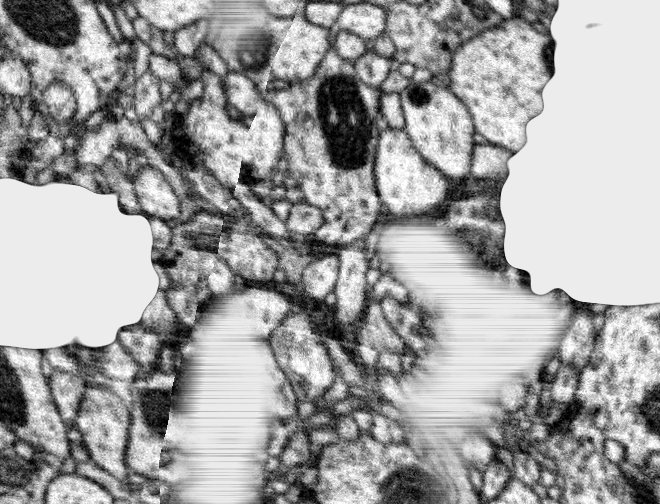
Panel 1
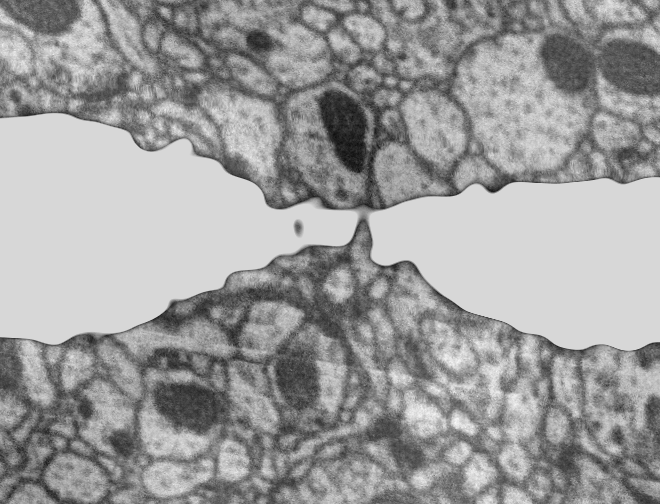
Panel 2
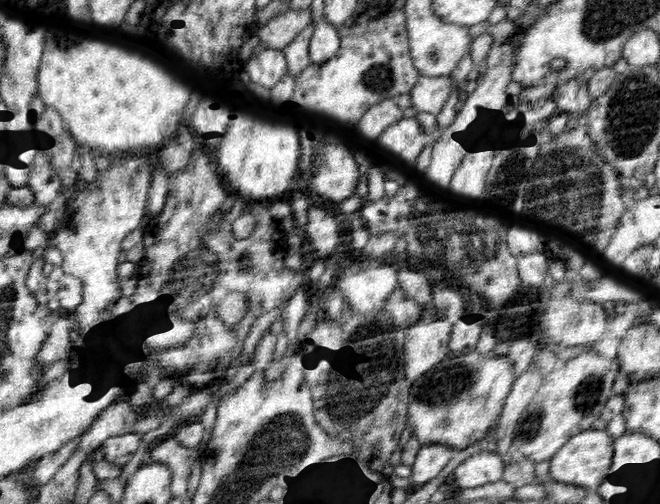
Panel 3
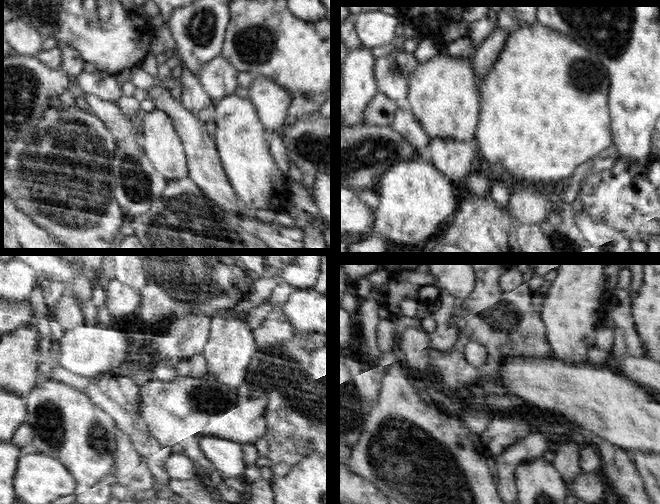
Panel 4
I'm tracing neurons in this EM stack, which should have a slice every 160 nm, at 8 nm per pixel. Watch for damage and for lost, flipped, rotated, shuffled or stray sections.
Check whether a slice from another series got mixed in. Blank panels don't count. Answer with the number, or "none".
none

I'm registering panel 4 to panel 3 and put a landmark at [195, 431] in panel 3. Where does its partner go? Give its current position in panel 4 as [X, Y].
[492, 437]

